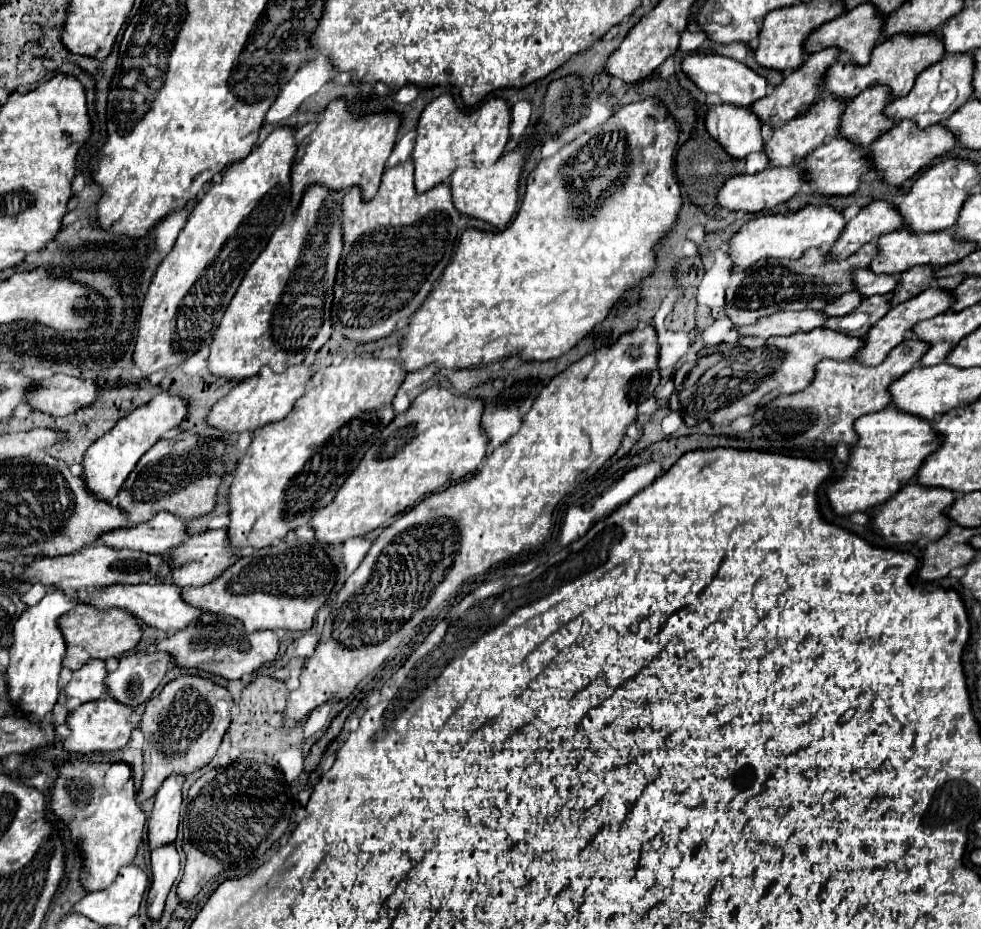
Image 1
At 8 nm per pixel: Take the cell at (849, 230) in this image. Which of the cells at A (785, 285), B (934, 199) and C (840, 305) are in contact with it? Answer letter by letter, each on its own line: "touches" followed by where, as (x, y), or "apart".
A: touches (851, 254)
B: touches (899, 215)
C: apart

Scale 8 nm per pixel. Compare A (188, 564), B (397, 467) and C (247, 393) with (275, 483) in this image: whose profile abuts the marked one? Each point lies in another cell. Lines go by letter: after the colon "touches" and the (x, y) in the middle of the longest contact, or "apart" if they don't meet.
A: touches (228, 540)
B: touches (354, 467)
C: touches (282, 417)

